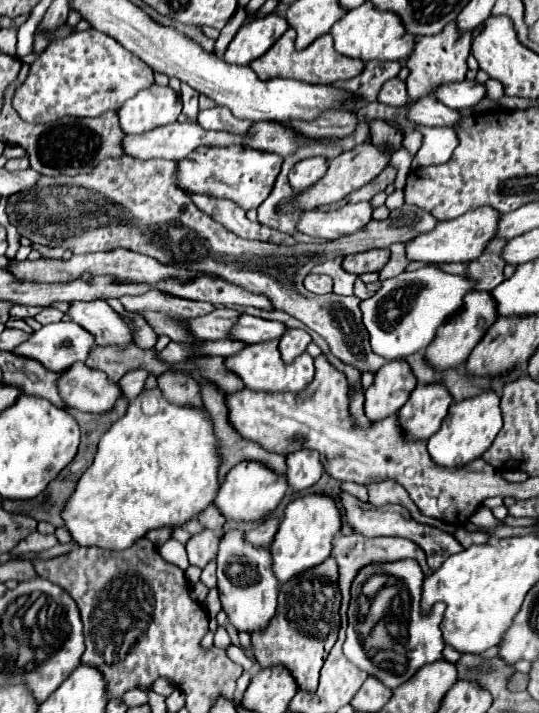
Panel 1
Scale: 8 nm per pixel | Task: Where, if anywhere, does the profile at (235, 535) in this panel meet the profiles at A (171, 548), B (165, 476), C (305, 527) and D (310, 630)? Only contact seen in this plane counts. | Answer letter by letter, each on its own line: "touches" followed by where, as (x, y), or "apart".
A: apart
B: apart
C: touches (272, 566)
D: touches (273, 615)

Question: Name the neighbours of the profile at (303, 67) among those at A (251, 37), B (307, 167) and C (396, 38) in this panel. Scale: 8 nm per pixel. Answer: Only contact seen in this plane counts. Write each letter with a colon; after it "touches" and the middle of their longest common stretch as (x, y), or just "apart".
A: touches (269, 47)
B: apart
C: touches (340, 52)

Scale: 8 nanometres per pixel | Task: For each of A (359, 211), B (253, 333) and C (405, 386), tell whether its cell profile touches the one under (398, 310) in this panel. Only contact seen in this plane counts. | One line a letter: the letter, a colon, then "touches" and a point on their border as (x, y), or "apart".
A: apart
B: apart
C: touches (395, 359)

